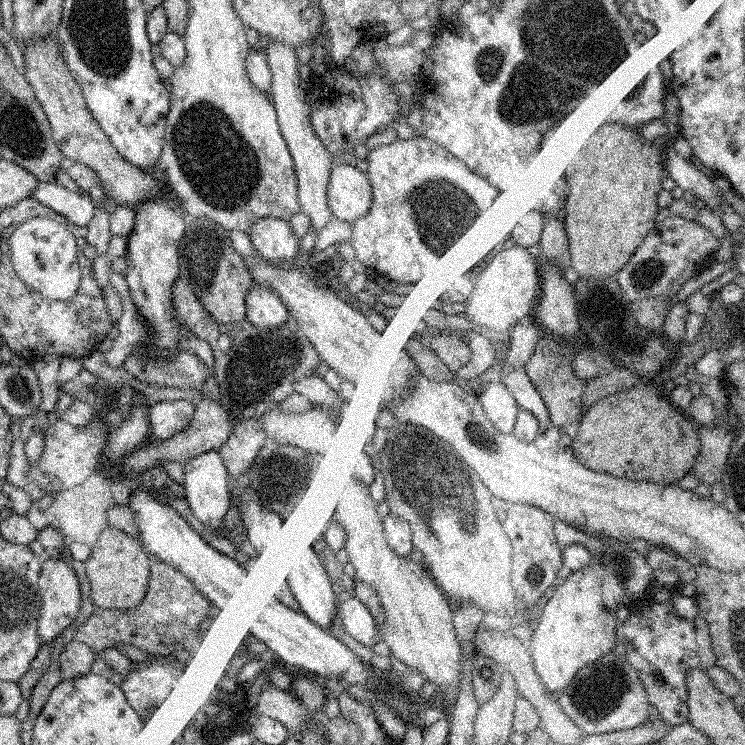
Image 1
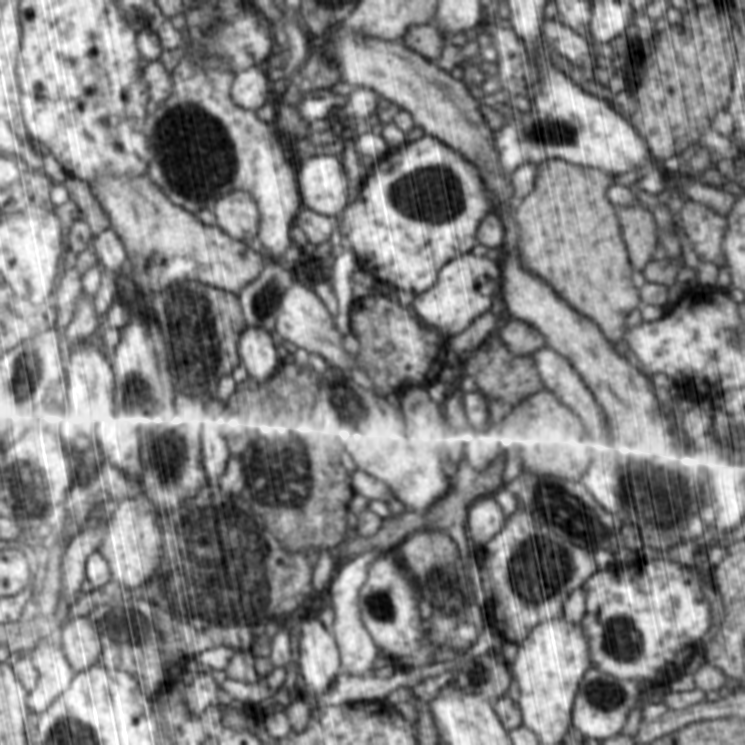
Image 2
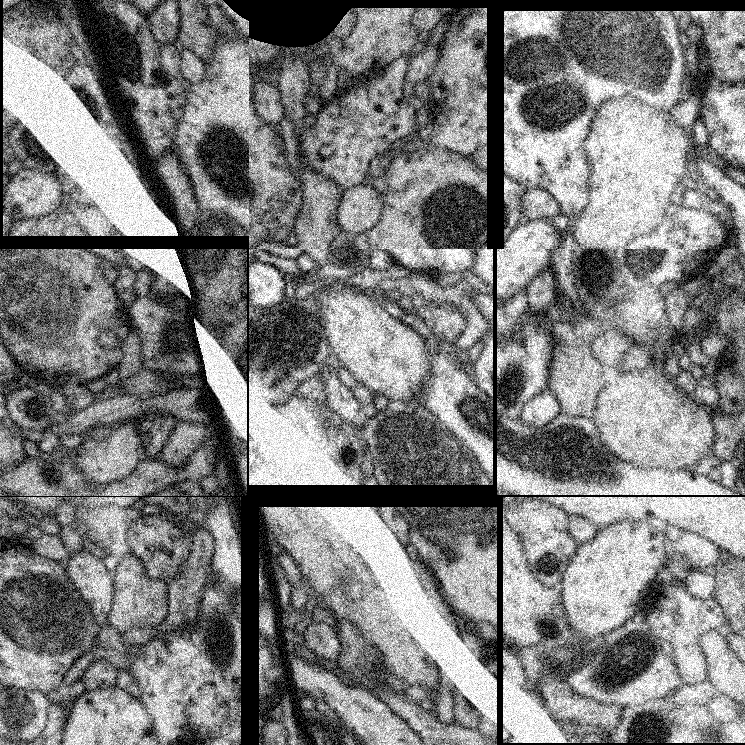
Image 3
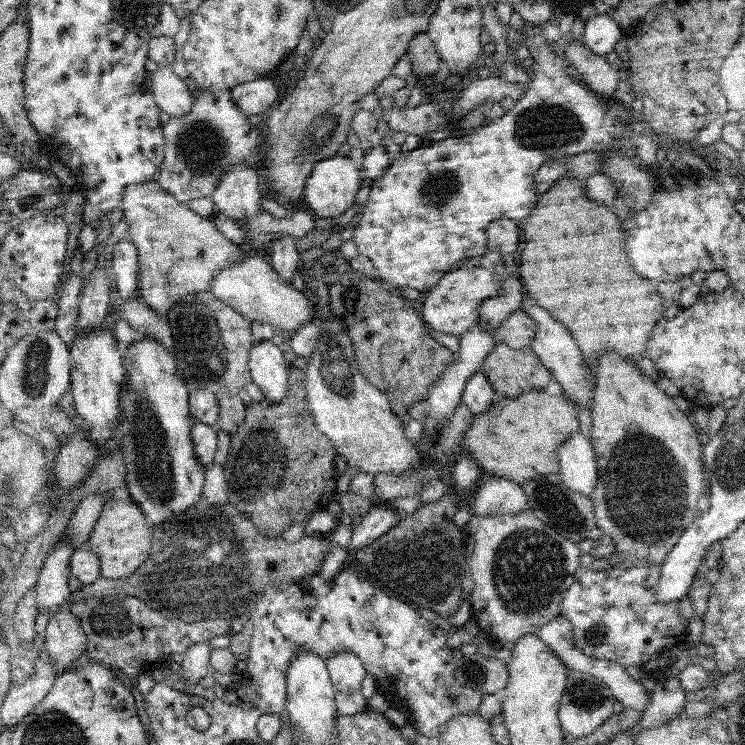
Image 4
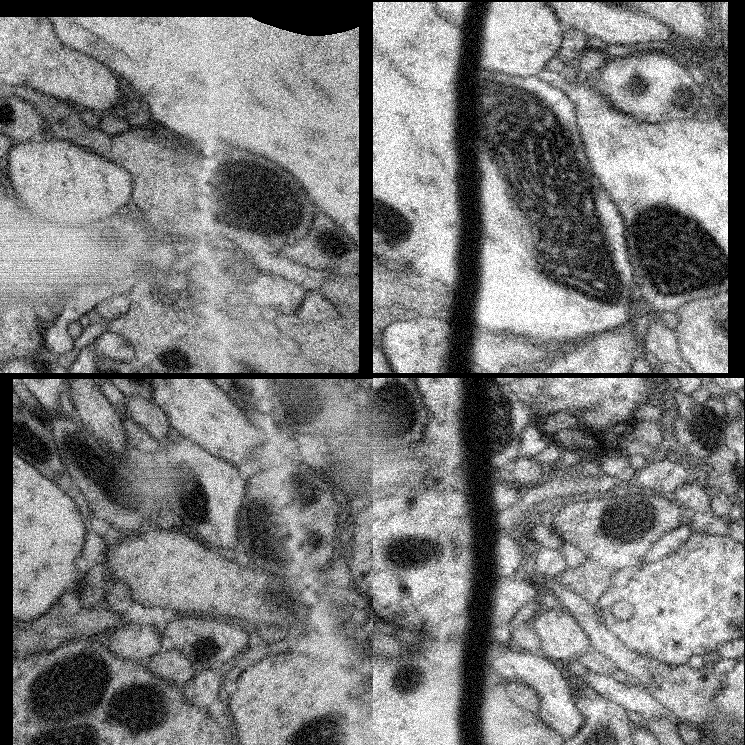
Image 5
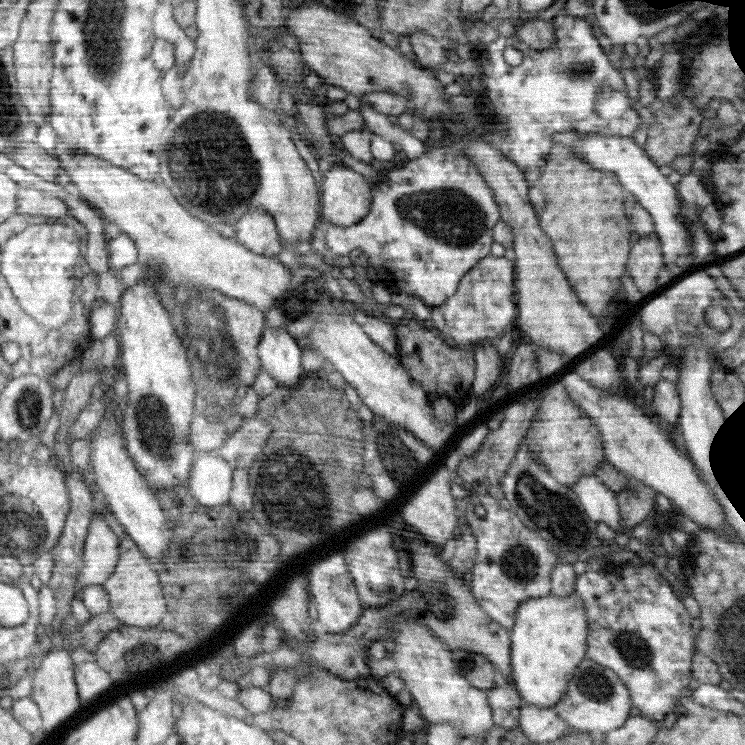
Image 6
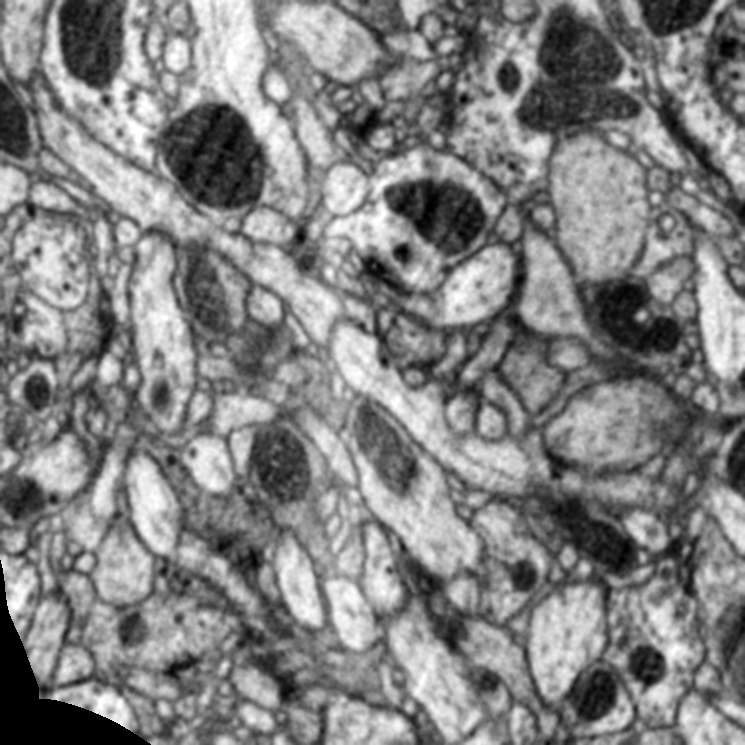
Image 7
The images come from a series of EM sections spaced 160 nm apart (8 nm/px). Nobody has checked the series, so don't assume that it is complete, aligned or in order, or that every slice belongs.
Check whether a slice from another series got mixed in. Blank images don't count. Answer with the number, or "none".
5

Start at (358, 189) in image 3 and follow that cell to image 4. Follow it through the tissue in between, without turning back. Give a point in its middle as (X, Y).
(332, 190)

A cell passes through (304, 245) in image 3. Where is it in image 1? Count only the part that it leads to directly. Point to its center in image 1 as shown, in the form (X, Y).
(312, 163)

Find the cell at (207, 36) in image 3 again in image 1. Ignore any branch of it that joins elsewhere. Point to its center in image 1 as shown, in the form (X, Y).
(175, 5)

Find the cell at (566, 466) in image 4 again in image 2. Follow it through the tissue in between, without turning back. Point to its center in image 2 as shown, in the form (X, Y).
(602, 478)

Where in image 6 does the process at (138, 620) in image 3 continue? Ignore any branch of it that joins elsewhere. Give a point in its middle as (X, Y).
(138, 600)

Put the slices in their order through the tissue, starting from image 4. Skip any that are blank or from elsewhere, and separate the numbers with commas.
4, 2, 6, 7, 1, 3

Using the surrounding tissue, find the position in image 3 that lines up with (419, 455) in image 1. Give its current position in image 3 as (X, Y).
(398, 428)

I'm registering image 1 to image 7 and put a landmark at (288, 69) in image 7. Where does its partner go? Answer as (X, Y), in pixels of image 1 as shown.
(268, 57)

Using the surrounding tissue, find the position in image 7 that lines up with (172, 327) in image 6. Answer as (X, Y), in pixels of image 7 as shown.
(171, 304)

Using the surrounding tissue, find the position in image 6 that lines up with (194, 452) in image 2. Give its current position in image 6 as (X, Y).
(189, 473)

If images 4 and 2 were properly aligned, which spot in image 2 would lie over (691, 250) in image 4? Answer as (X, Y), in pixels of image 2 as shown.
(681, 249)

